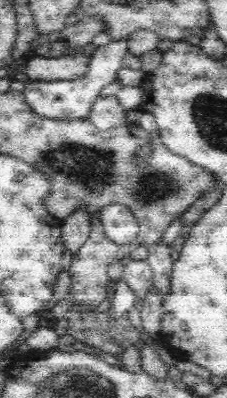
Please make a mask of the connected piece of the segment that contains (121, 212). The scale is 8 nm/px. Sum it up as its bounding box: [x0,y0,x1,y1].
[99,204,139,245]

